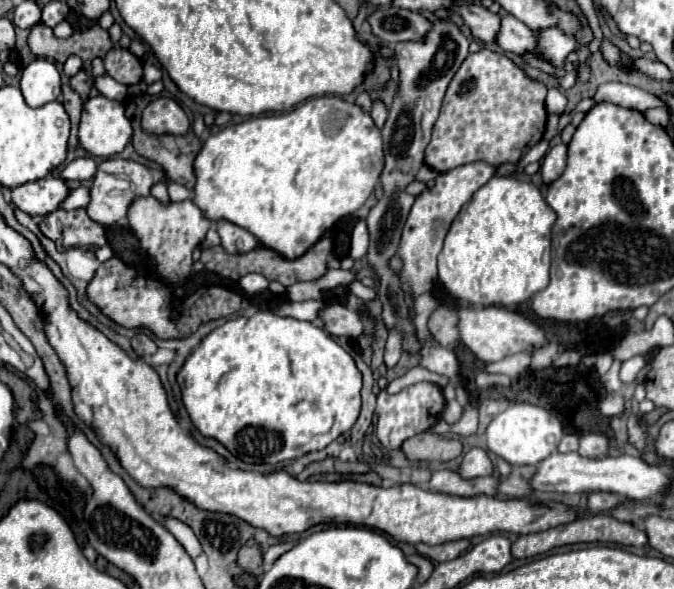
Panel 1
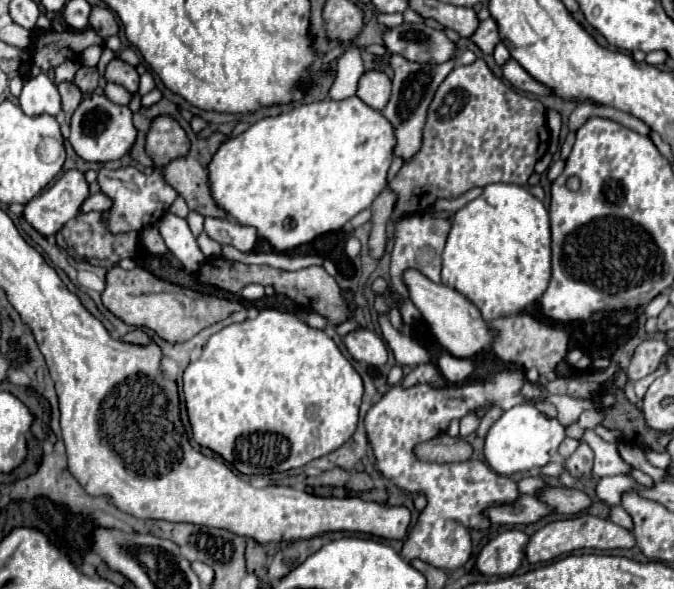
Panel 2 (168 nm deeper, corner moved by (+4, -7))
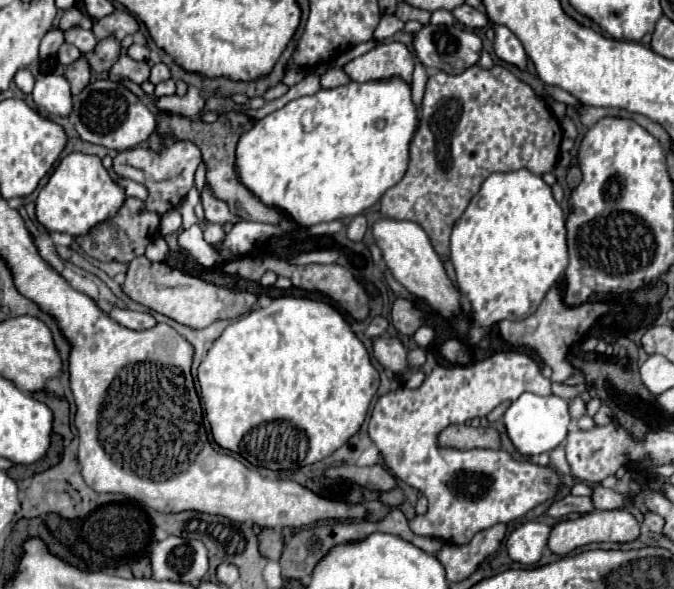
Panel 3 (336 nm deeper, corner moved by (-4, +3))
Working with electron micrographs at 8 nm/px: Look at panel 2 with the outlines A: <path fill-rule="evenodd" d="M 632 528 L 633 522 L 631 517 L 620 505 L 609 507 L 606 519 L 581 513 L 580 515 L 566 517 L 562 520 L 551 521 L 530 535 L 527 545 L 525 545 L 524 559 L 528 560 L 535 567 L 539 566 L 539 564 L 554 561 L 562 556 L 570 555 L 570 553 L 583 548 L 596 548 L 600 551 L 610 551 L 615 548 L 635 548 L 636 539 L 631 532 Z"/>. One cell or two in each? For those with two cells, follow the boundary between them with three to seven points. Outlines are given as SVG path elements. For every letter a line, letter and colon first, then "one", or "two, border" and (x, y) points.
A: two, border (606, 519), (608, 518), (630, 531)

